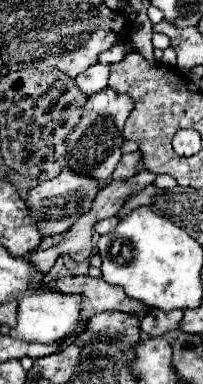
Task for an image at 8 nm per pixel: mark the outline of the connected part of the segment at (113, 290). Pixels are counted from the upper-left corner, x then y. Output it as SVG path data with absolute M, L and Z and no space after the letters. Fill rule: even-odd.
M68 276L68 278L56 278L52 282L52 288L64 294L82 294L84 304L80 312L80 320L88 322L90 316L106 310L120 310L120 312L132 312L132 314L146 314L148 308L144 304L136 304L136 300L128 298L122 288L106 284L104 278L92 278L92 276Z

